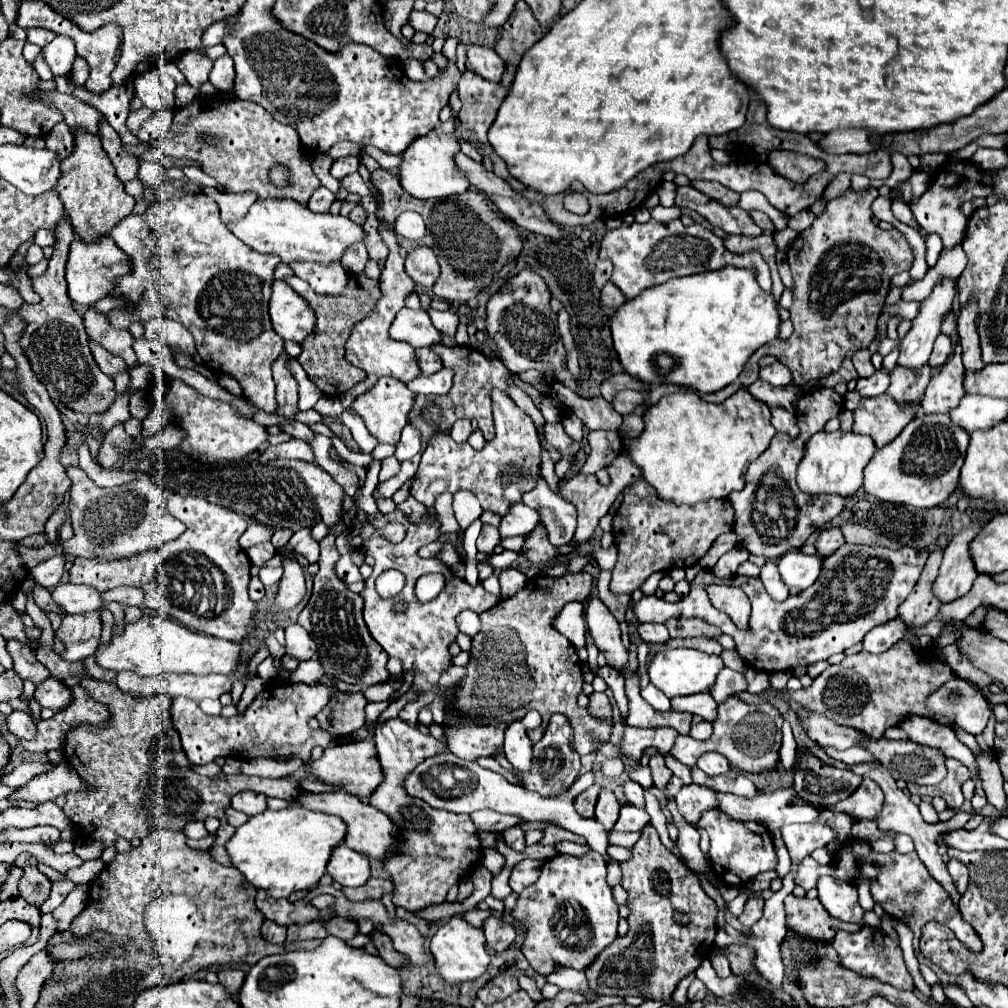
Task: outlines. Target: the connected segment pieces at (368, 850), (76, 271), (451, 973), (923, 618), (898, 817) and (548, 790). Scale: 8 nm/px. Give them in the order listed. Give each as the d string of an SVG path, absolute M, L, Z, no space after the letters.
M301 790L293 804L301 804L303 808L309 808L309 810L321 810L321 812L327 812L327 814L335 814L339 816L341 820L345 820L347 824L347 836L345 836L345 844L359 852L359 854L367 854L367 856L373 856L373 858L381 858L383 854L387 854L393 844L395 844L395 834L397 834L397 828L395 824L377 808L361 802L357 796L349 796L347 792L323 792L323 794L315 794L315 792L307 792L307 790Z
M97 236L93 242L85 240L73 240L71 250L69 250L69 260L67 260L67 288L69 288L69 298L75 304L95 304L99 298L103 298L115 284L115 278L121 274L127 274L131 270L131 262L117 248L111 236Z
M461 916L449 918L431 938L431 954L433 954L433 964L441 980L445 980L451 986L461 986L467 980L479 978L487 966L489 966L489 954L485 950L485 936L483 930L473 928L467 924Z
M935 550L929 554L927 564L923 568L923 574L917 582L917 588L909 594L909 598L899 606L899 618L909 628L923 628L929 620L933 620L941 608L941 602L933 596L931 584L937 576L939 564L941 564L943 550Z
M861 764L861 766L851 766L851 770L853 770L853 772L857 772L857 774L861 774L861 776L865 776L865 778L875 780L875 782L881 786L881 790L885 792L885 804L883 804L881 814L877 816L877 826L879 826L881 830L897 830L897 832L905 832L905 834L909 834L909 836L913 838L913 842L915 842L915 850L917 850L919 858L921 858L921 860L923 860L923 864L929 868L931 876L933 876L935 880L941 880L943 888L949 892L949 896L951 896L951 898L955 900L955 904L957 904L961 896L957 896L957 890L953 888L953 882L949 880L947 866L943 864L941 856L937 854L937 844L935 844L935 840L937 840L937 836L939 836L943 830L953 830L953 828L965 826L965 822L971 818L971 814L965 814L965 812L961 812L961 810L959 810L959 812L957 812L951 820L947 820L947 822L927 824L927 822L923 820L923 816L921 816L919 808L917 808L917 806L915 806L915 804L913 804L913 802L903 794L903 790L899 790L899 788L897 788L895 778L889 774L889 770L887 770L887 768L877 766L877 764Z
M553 714L549 720L549 726L545 730L545 736L533 744L533 762L531 762L531 770L529 772L517 772L511 762L505 758L503 752L497 752L497 756L493 756L505 770L509 770L515 778L521 780L521 786L533 792L539 792L541 796L561 796L563 792L567 792L571 788L571 784L575 782L575 778L579 776L581 770L581 762L579 762L579 754L573 748L573 728L569 724L569 720L561 714Z

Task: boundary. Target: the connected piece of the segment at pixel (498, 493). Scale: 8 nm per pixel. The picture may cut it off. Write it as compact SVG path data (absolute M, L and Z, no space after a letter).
M493 390L493 412L497 436L493 442L487 442L483 450L477 452L468 442L453 442L449 432L441 428L441 406L429 404L423 408L421 418L429 418L433 436L423 452L419 470L413 476L411 484L411 496L417 502L425 504L427 508L433 508L435 498L443 492L471 490L479 498L483 510L491 510L499 516L505 516L509 504L519 502L521 494L525 490L529 492L535 486L541 464L541 446L533 420L501 390Z

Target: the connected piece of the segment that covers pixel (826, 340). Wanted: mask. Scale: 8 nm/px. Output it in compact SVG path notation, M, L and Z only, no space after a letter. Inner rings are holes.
M847 190L841 198L829 200L823 214L803 230L787 250L787 262L793 274L793 304L789 308L793 334L787 340L775 338L749 358L739 378L715 394L701 394L709 402L723 402L739 388L747 388L759 378L757 360L765 354L777 356L779 362L791 368L793 384L803 386L837 372L845 358L867 348L877 334L877 318L881 314L891 278L897 272L909 270L913 262L911 246L899 230L881 230L873 222L871 202L877 190L865 192Z

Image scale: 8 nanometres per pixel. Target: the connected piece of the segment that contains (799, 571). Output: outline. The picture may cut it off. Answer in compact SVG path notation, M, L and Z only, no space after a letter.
M793 550L777 560L777 568L781 574L781 580L789 588L799 588L805 590L809 588L821 570L821 556L807 556L801 550Z

